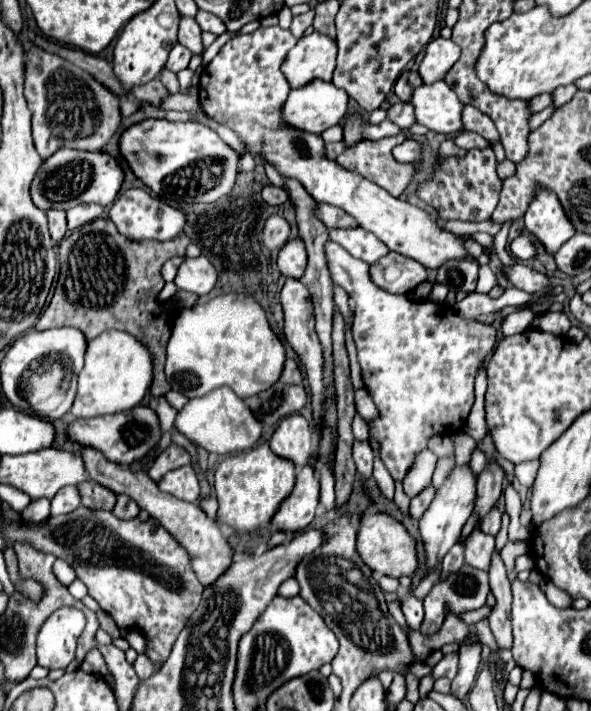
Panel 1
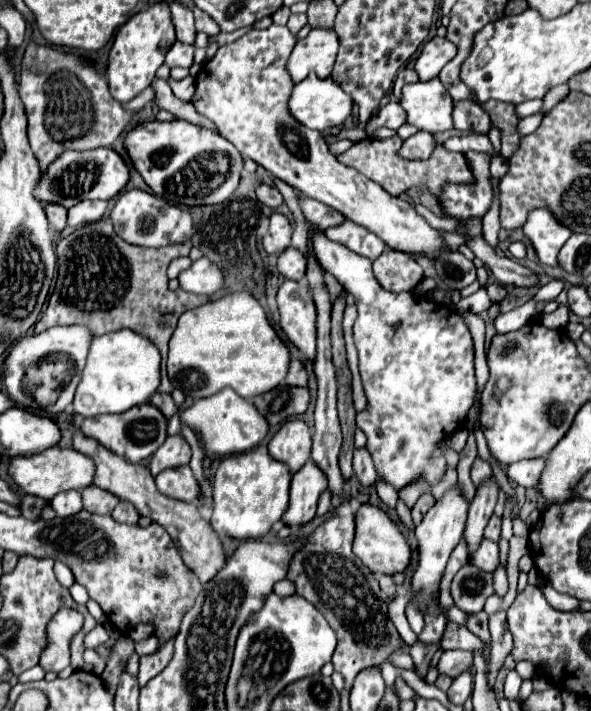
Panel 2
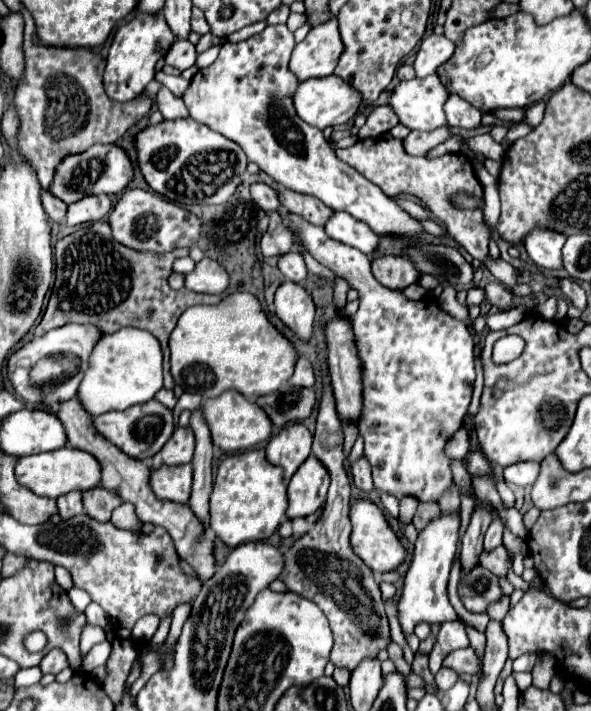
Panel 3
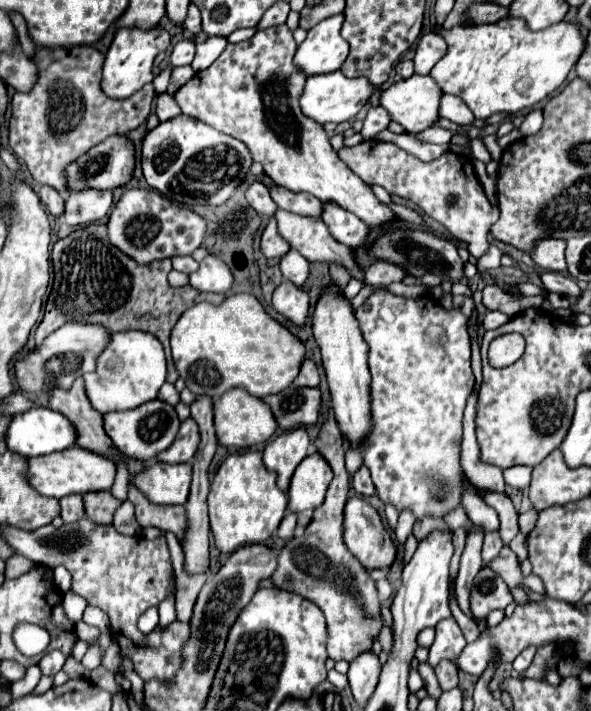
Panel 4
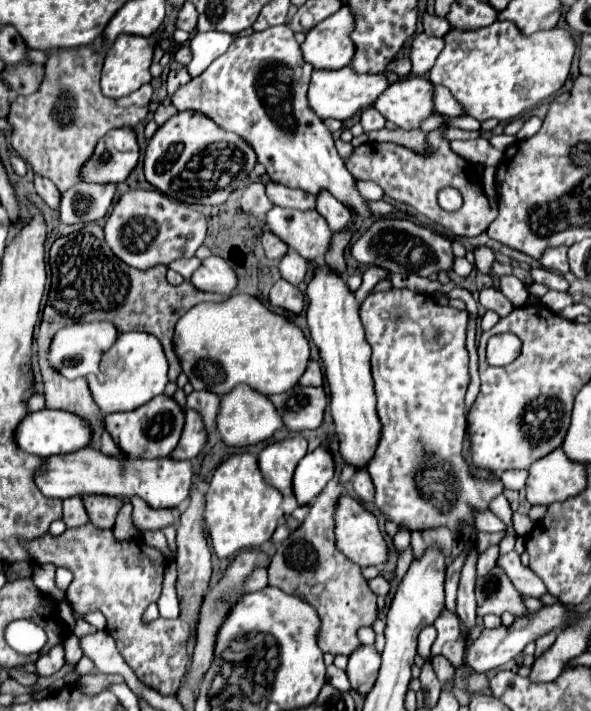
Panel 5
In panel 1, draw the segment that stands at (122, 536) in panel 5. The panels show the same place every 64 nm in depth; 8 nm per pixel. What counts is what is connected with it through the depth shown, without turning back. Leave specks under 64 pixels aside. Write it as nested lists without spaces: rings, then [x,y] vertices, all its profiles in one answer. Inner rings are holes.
[[[118,494],[118,496],[116,496],[116,506],[114,506],[112,512],[114,512],[118,518],[130,520],[130,518],[136,518],[136,516],[138,516],[140,508],[138,508],[138,504],[136,504],[128,494]]]

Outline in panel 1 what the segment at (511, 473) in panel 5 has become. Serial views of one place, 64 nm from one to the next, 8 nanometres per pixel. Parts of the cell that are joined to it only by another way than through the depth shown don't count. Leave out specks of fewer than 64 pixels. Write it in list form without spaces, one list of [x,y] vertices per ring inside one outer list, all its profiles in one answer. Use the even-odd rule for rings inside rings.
[[[534,460],[534,462],[522,462],[522,464],[518,464],[518,466],[514,468],[514,476],[518,478],[520,484],[530,486],[530,484],[534,482],[534,478],[536,478],[538,466],[540,466],[538,460]]]

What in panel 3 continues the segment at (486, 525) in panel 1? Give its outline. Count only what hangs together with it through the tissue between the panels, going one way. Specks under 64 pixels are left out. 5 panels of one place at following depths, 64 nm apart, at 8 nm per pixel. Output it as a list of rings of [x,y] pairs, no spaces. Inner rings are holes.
[[[494,518],[484,538],[484,550],[494,550],[496,546],[502,546],[502,528],[502,520]]]

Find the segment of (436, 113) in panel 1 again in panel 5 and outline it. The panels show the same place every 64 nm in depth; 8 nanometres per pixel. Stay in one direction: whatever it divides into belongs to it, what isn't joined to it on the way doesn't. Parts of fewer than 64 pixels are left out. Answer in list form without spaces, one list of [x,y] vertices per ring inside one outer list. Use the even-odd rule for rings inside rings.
[[[400,78],[376,100],[376,110],[398,128],[414,130],[434,114],[434,84],[426,78]]]

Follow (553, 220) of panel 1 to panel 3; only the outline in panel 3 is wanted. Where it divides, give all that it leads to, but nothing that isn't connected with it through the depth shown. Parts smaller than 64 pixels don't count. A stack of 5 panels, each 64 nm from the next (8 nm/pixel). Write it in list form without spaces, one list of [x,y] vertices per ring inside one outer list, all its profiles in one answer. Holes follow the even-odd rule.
[[[534,228],[528,232],[524,246],[528,250],[528,256],[542,268],[548,270],[560,270],[562,268],[562,246],[566,242],[566,236],[560,232],[548,232],[546,228]]]

